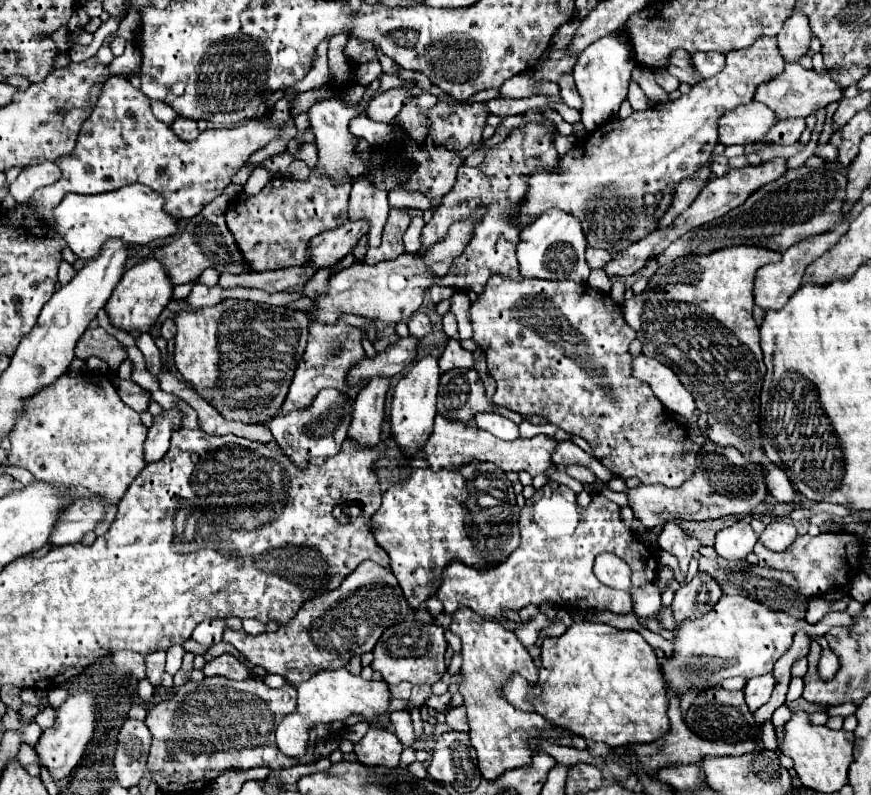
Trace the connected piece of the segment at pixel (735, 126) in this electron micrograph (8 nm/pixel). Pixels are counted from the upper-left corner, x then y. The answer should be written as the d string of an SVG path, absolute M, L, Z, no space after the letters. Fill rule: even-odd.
M750 101L720 117L718 141L724 145L754 145L764 141L766 133L778 123L778 115L770 107Z

